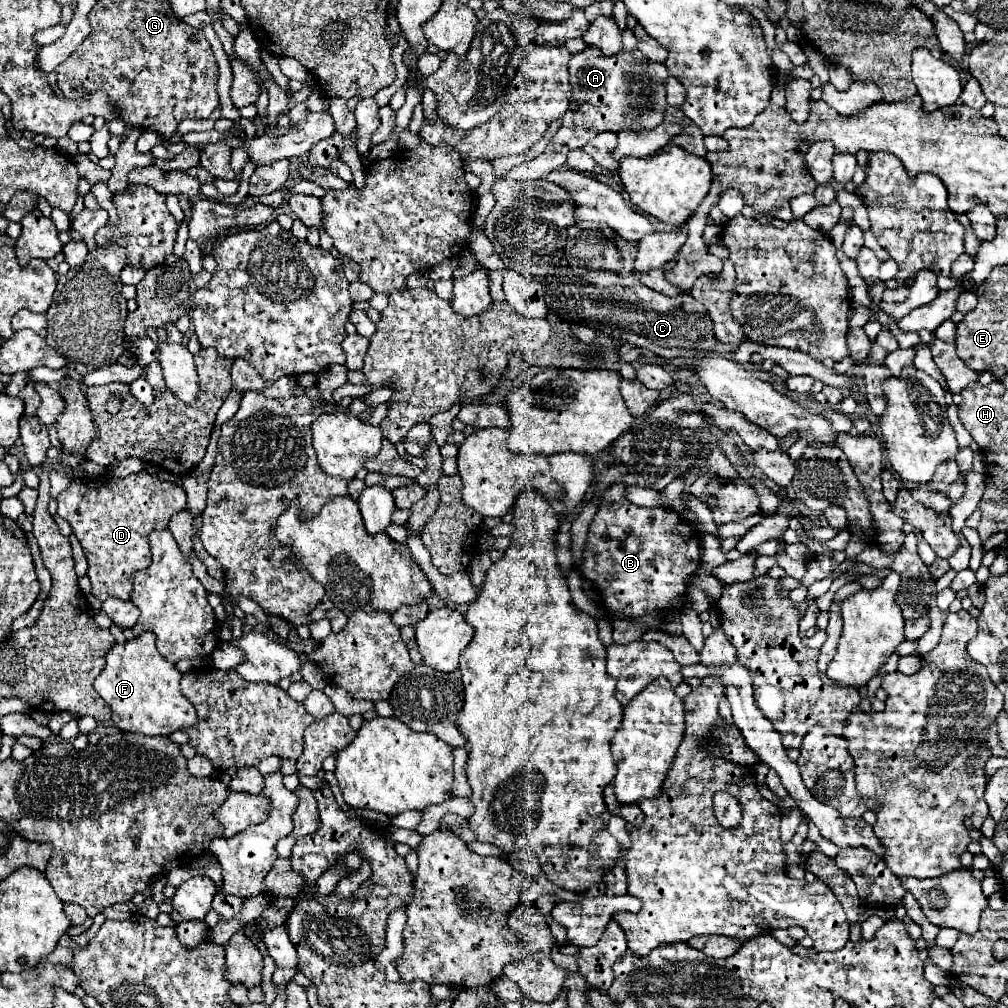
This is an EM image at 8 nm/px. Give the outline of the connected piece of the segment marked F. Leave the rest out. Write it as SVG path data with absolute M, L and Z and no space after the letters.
M153 632L131 638L125 644L113 644L105 658L103 672L95 678L97 694L109 704L113 724L123 732L145 736L169 736L183 726L195 726L197 714L193 704L179 688L181 672L173 662L159 656Z

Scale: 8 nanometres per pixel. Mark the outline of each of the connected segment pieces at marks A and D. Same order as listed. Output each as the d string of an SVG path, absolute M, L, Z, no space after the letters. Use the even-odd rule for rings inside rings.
M587 46L583 52L569 60L569 80L573 86L573 96L569 110L563 116L563 124L551 138L543 154L527 162L527 178L543 178L547 172L563 166L567 152L583 148L597 132L621 132L621 130L643 130L655 128L663 122L665 88L663 82L669 74L665 66L657 66L647 58L625 60L625 52L615 56L603 56L597 48Z
M141 470L141 472L129 474L125 478L105 474L105 476L89 478L83 482L75 480L75 482L71 482L71 486L67 490L63 490L57 496L57 504L59 504L57 514L71 524L73 534L79 538L79 542L85 550L85 556L89 562L87 576L91 580L93 596L99 600L105 600L107 596L117 596L121 600L129 600L131 592L133 592L133 572L147 568L151 564L151 550L149 550L149 542L147 542L149 532L155 528L165 528L173 514L187 510L187 496L185 496L185 490L175 486L173 482L159 480L157 474Z

